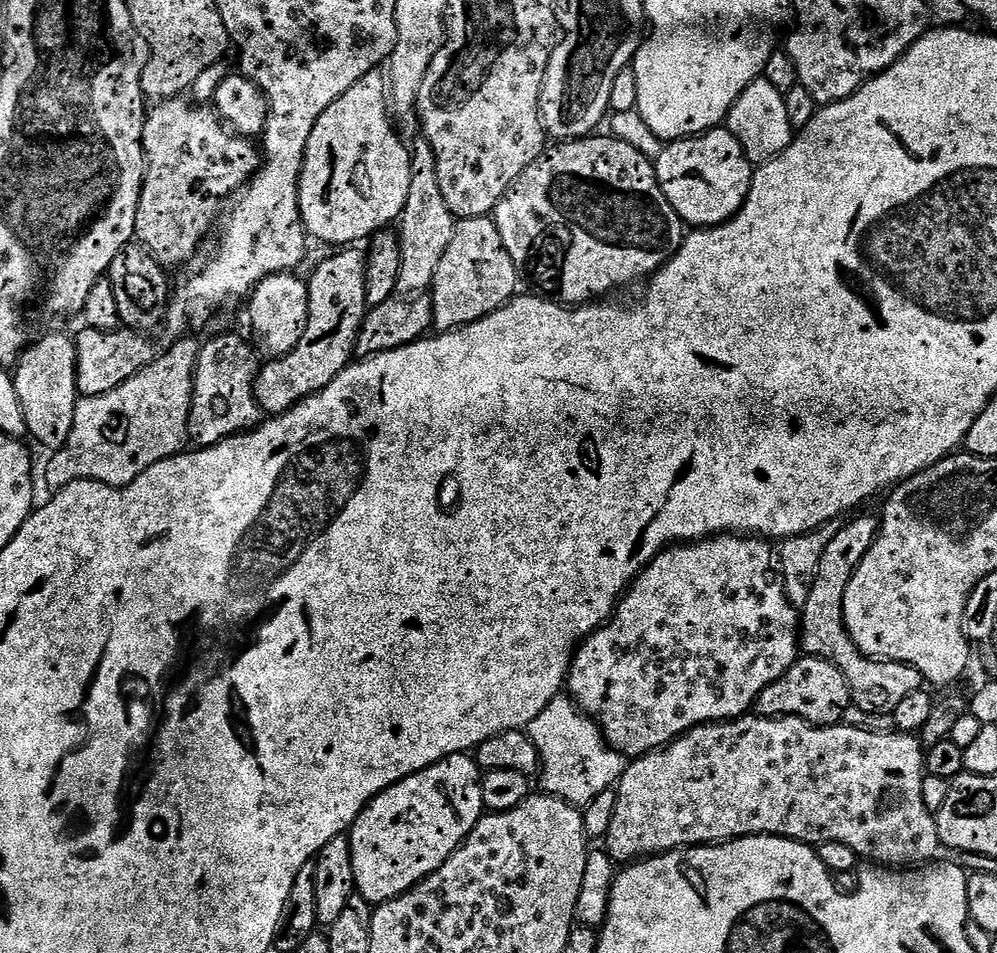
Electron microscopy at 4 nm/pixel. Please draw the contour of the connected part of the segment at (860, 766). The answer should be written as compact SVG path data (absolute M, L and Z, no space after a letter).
M745 714L737 720L722 720L714 724L699 724L691 728L683 736L649 752L647 756L635 757L625 767L616 793L616 813L610 821L608 835L603 837L602 844L608 857L617 865L627 866L639 862L649 856L659 856L666 852L675 852L677 848L695 848L706 844L723 844L729 840L740 840L743 836L784 836L787 840L798 840L802 844L819 846L826 842L842 842L842 846L850 846L857 857L873 860L876 866L891 866L896 870L904 870L909 866L923 866L937 859L936 851L942 845L936 829L936 817L926 810L926 802L922 802L922 782L925 778L924 757L926 755L922 742L909 733L873 733L857 725L832 725L819 728L805 723L793 716L782 716L779 720Z

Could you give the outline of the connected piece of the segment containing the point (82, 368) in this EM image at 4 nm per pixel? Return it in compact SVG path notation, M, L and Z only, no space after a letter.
M81 327L80 333L75 333L76 342L76 391L81 397L101 396L134 378L147 364L151 364L158 355L158 348L148 341L147 335L141 334L131 328L121 327L114 332L99 332L93 328Z

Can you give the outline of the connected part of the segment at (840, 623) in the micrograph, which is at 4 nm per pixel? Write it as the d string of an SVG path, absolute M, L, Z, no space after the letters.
M875 515L855 516L851 517L853 520L849 524L841 523L837 527L834 538L830 538L826 551L822 554L822 562L818 562L818 574L810 590L810 599L798 616L800 647L803 655L834 662L834 666L838 666L842 674L846 674L853 705L862 709L865 717L891 716L905 698L921 691L926 681L919 670L911 668L902 660L874 660L870 656L864 656L850 638L844 621L846 586L850 586L854 570L858 570L862 558L866 558L866 550L874 546L874 538L880 533L880 522Z

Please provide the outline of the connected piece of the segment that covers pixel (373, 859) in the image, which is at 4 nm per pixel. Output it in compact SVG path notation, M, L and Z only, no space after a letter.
M471 755L447 756L434 766L399 780L394 786L377 794L350 829L354 882L358 895L366 898L373 906L381 905L410 891L428 875L434 874L438 866L446 862L446 858L456 853L464 839L474 830L480 817L485 815L481 779L482 769L476 765Z

